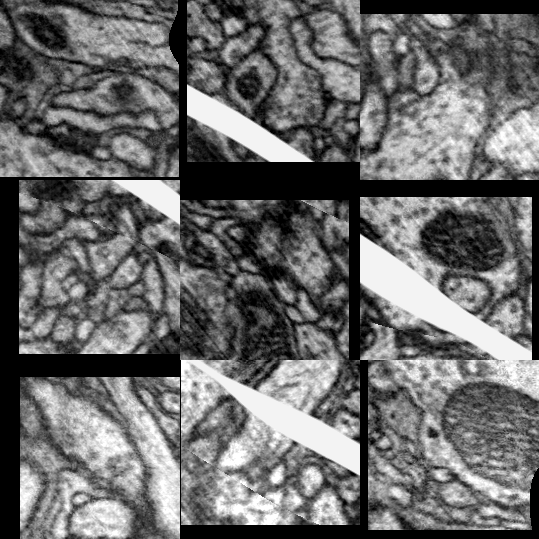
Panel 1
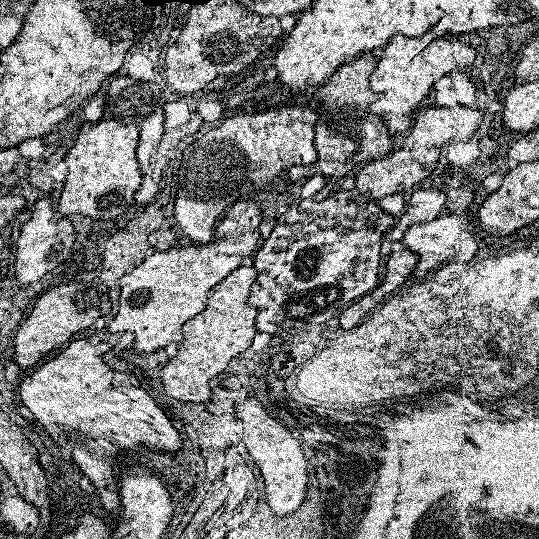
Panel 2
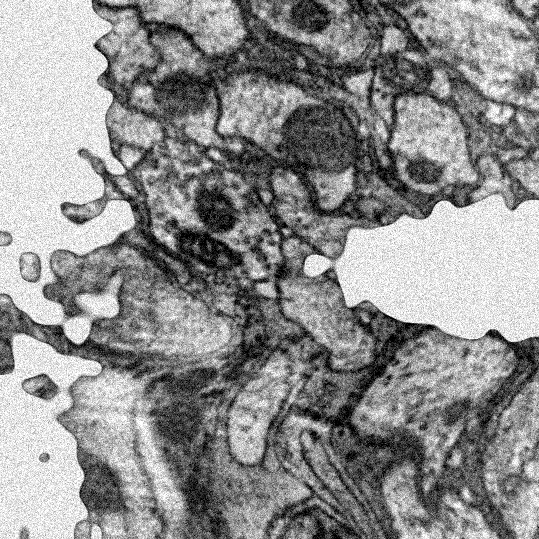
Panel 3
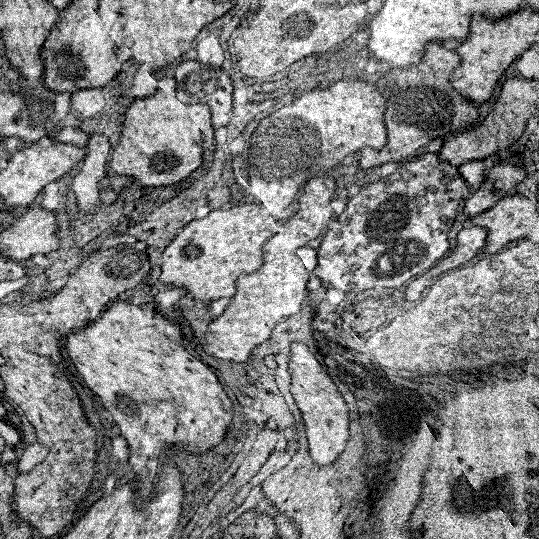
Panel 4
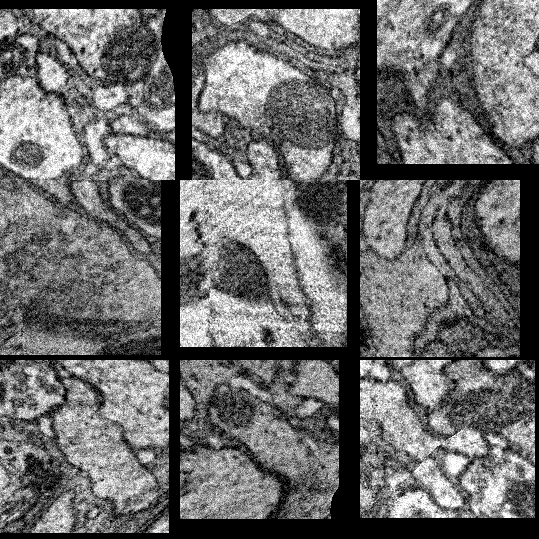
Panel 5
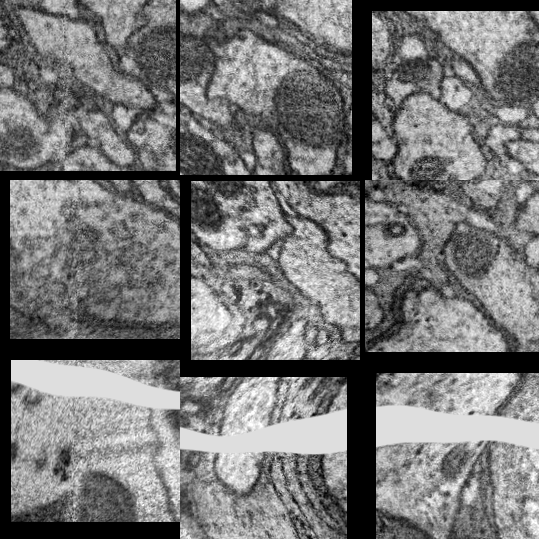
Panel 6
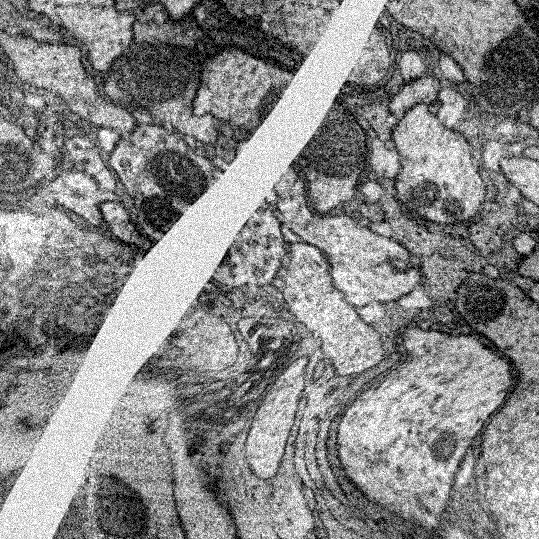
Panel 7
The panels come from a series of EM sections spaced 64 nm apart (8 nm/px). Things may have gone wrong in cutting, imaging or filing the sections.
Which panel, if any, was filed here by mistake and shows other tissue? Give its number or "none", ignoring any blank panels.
1

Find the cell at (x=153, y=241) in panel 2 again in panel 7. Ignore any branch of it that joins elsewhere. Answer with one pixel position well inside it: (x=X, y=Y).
(x=373, y=212)

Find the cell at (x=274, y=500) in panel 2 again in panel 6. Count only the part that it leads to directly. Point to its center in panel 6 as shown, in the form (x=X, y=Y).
(x=252, y=400)

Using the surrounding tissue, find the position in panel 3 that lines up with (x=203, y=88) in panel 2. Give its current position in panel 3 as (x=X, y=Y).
(x=329, y=58)

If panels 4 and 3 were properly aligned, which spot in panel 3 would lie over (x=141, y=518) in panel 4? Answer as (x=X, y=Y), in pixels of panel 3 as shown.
(x=431, y=530)

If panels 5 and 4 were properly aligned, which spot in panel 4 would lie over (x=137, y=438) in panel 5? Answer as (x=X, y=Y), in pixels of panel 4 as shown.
(x=228, y=285)

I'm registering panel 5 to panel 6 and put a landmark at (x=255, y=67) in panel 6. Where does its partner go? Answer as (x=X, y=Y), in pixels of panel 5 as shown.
(x=245, y=75)

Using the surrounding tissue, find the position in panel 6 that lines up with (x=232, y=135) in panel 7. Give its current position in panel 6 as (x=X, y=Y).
(x=245, y=119)

